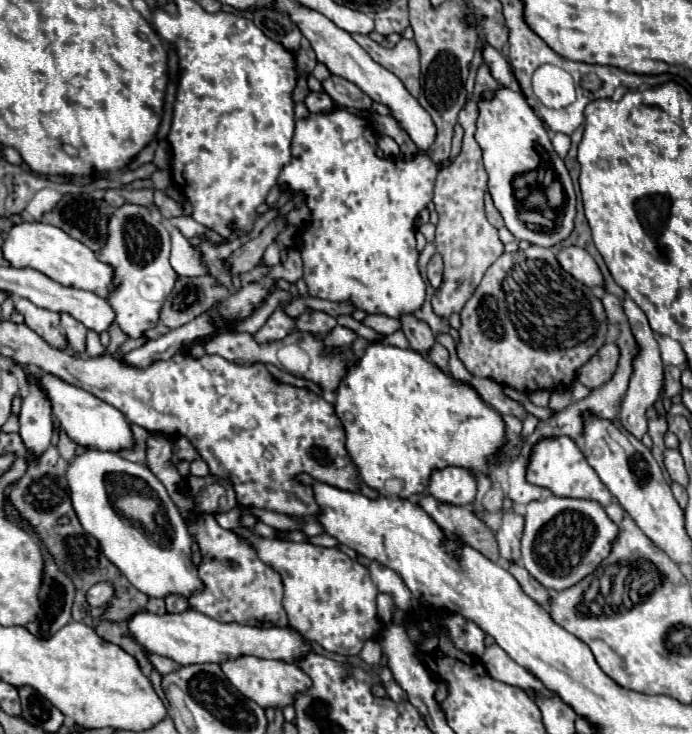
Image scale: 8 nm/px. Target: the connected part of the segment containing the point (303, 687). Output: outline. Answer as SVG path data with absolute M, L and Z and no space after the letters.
M244 656L236 658L232 662L224 662L222 670L226 678L250 700L254 700L262 708L284 708L294 704L294 696L300 692L306 692L312 686L312 680L308 674L304 674L296 664L276 662L276 660L262 660L256 656Z

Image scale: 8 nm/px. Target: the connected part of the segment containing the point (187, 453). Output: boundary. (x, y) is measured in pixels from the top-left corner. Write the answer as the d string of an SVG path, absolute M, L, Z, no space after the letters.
M178 436L178 438L174 440L174 456L176 456L178 460L188 460L188 462L192 462L192 460L198 458L198 452L196 452L194 446L188 442L188 438Z

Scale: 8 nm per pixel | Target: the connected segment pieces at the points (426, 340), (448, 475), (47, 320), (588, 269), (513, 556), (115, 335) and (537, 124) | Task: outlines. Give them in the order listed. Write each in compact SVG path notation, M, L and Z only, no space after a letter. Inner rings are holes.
M402 314L400 322L402 322L402 332L406 334L406 338L414 350L424 354L426 350L432 348L432 344L436 340L434 340L434 334L426 322L418 320L414 314Z
M444 468L432 474L428 494L442 504L466 506L476 498L476 476L464 468Z
M26 298L16 300L16 310L24 314L26 324L28 324L38 336L42 336L50 346L60 348L60 350L66 350L66 348L68 348L66 336L62 334L62 328L60 328L60 314L50 312L50 310L44 310L44 308L32 304L32 302L26 300Z
M570 246L570 248L558 250L558 262L568 274L572 274L584 286L588 286L588 288L604 286L604 278L600 274L598 264L584 248Z
M504 512L502 526L496 532L500 556L506 562L518 562L520 560L520 536L524 530L524 516L514 512Z
M114 322L107 331L110 335L110 344L107 347L107 353L117 357L120 346L130 338L122 332L116 322Z
M502 86L492 100L480 102L480 118L478 118L478 130L476 130L476 142L484 150L484 166L488 172L488 190L494 200L496 210L500 212L504 226L512 232L516 240L526 240L536 246L556 246L564 238L570 236L574 230L574 216L576 216L576 194L572 186L572 178L568 168L564 166L564 160L554 152L550 134L544 126L544 122L534 114L534 110L526 104L524 96L516 90L508 90ZM540 166L552 168L556 172L556 178L564 186L564 226L556 226L554 232L540 232L528 228L528 224L520 218L520 202L516 200L516 190L514 190L514 180L520 174L526 174L530 170L536 170Z

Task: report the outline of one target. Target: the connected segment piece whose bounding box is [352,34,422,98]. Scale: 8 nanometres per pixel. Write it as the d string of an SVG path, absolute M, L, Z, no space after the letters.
M354 34L352 38L370 54L372 60L376 60L380 66L388 68L392 74L396 74L414 98L420 96L422 92L420 52L418 52L418 46L414 40L402 38L394 48L382 48L368 36Z

